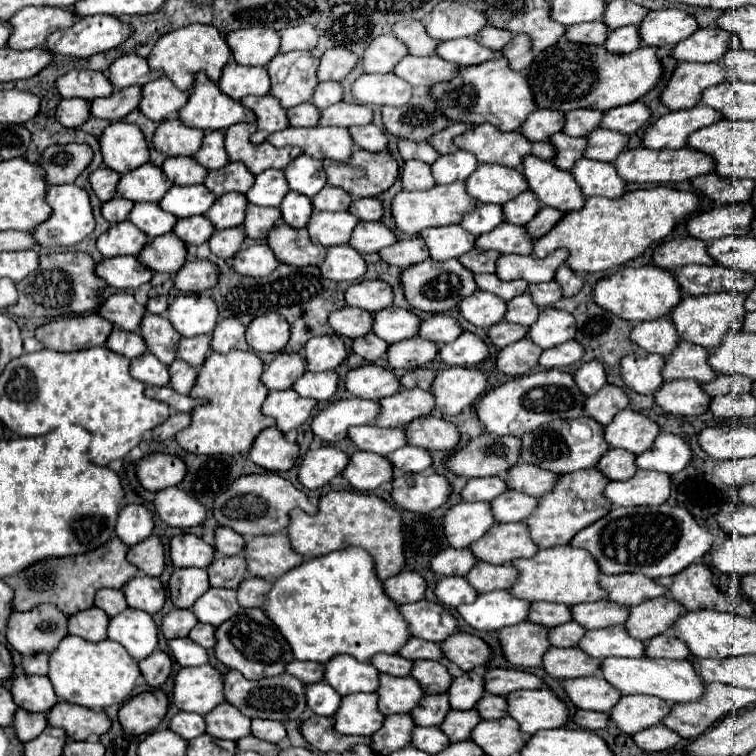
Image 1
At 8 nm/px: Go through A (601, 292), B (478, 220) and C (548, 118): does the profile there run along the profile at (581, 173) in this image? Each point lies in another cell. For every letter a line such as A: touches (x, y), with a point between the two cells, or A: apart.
A: apart
B: apart
C: apart

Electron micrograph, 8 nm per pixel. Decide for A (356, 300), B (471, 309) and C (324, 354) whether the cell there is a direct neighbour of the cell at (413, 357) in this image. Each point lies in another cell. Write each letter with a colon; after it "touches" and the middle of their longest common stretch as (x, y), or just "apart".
A: apart
B: apart
C: apart

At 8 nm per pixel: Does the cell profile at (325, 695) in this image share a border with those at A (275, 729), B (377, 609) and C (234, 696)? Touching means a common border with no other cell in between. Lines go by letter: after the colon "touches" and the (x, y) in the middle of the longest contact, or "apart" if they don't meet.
A: apart
B: apart
C: touches (305, 698)

